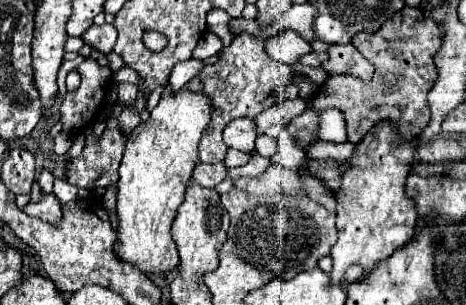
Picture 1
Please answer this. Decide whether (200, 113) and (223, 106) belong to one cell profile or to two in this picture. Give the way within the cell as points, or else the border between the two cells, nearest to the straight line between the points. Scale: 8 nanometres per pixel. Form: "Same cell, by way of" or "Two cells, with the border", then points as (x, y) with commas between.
Two cells, with the border (183, 89), (207, 94), (212, 99), (213, 112), (211, 120), (202, 134), (198, 148), (199, 163)

